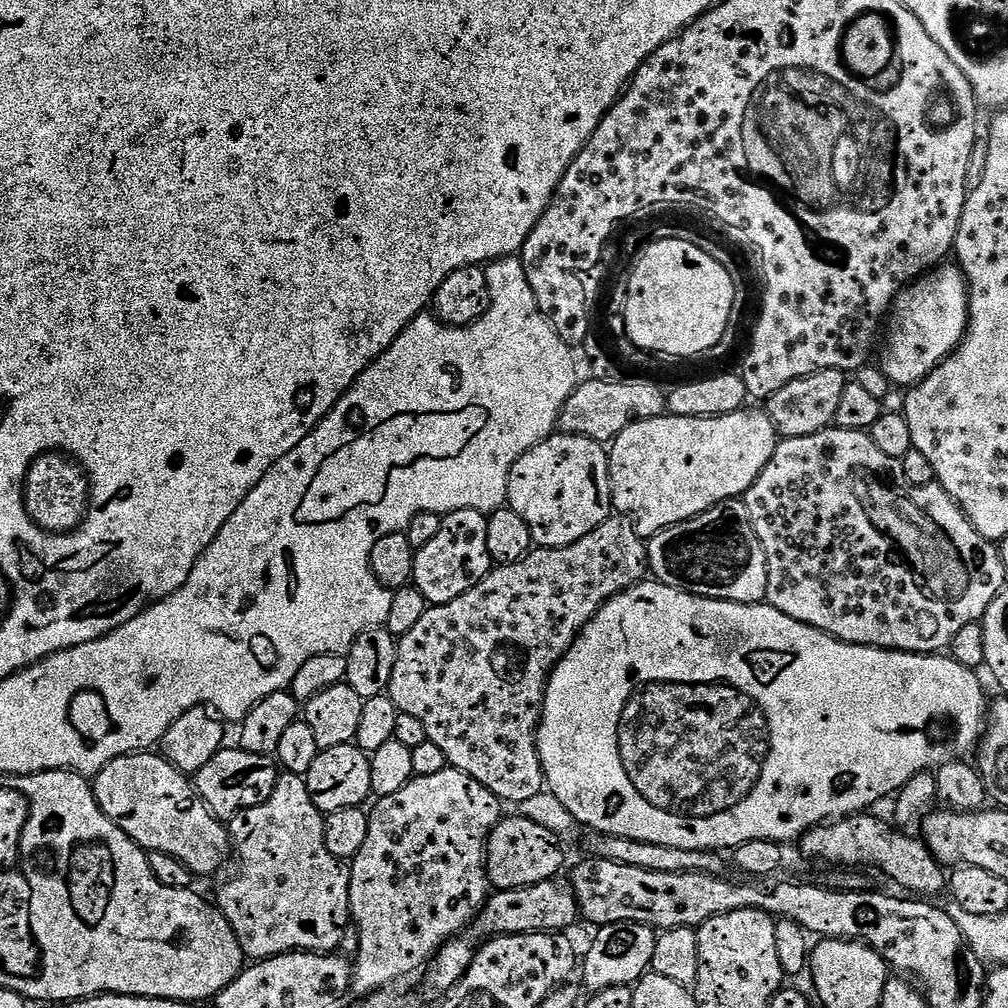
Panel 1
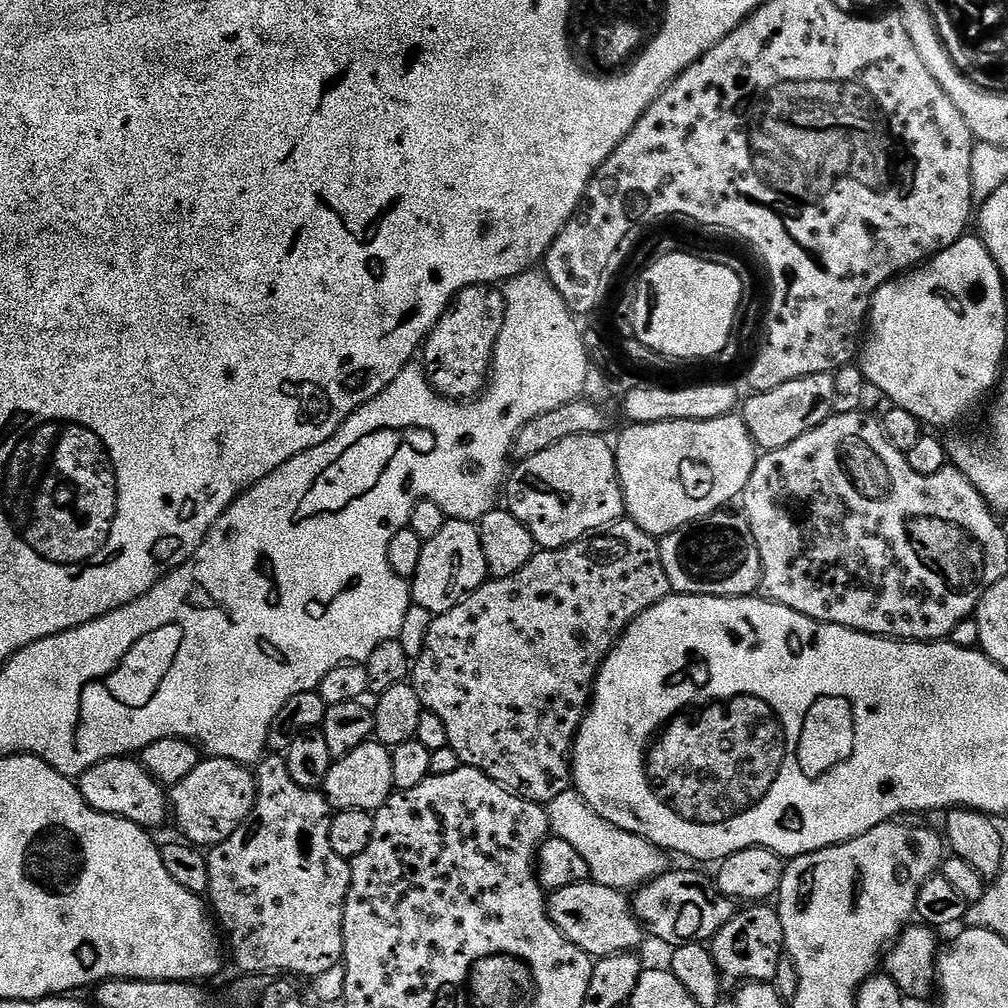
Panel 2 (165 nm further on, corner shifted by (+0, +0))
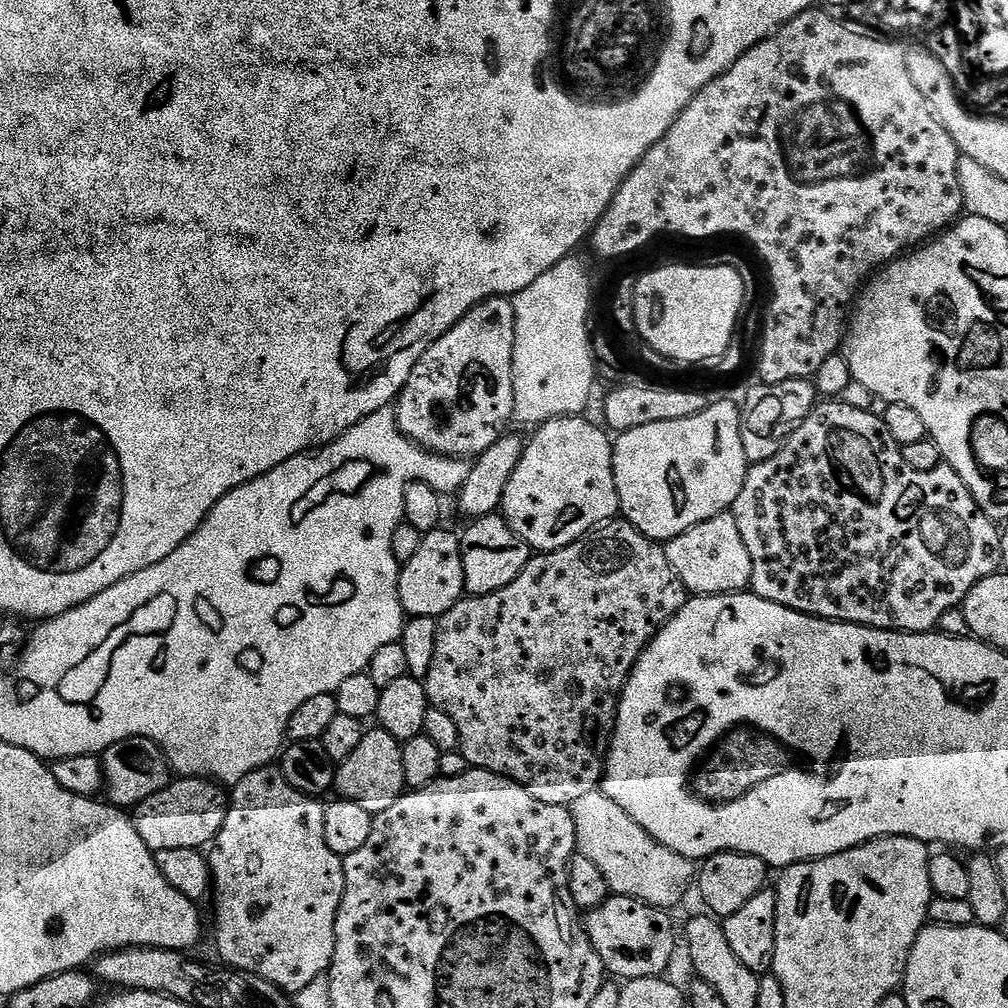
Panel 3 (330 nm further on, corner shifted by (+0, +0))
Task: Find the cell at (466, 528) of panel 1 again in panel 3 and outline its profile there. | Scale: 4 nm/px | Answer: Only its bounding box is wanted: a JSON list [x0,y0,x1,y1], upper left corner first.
[400,526,464,617]

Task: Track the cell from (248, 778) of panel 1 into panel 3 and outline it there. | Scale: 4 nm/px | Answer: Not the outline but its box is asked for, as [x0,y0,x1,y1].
[131,776,229,852]

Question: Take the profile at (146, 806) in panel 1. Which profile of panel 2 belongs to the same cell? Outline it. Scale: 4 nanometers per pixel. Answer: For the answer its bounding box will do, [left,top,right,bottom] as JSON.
[78,758,170,830]

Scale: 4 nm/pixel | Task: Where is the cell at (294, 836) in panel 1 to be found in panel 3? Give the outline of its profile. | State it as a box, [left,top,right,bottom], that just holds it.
[207,766,344,994]

